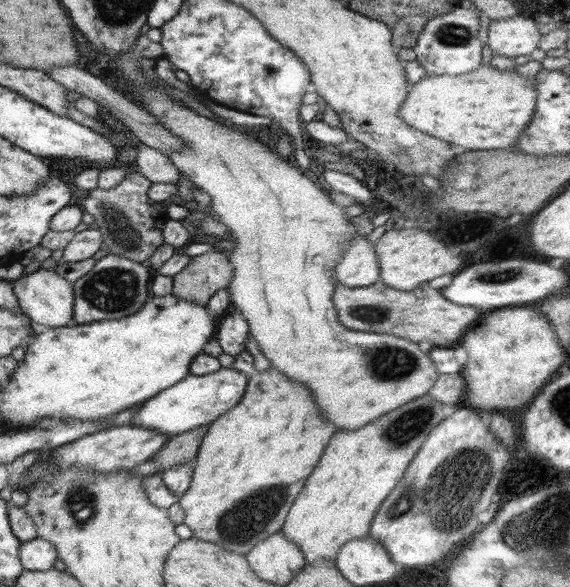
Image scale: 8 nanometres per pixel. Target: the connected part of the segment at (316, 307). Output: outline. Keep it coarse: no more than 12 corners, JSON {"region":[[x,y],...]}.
{"region":[[111,67],[230,230],[235,312],[336,430],[425,396],[419,344],[338,322],[358,234],[315,175]]}

